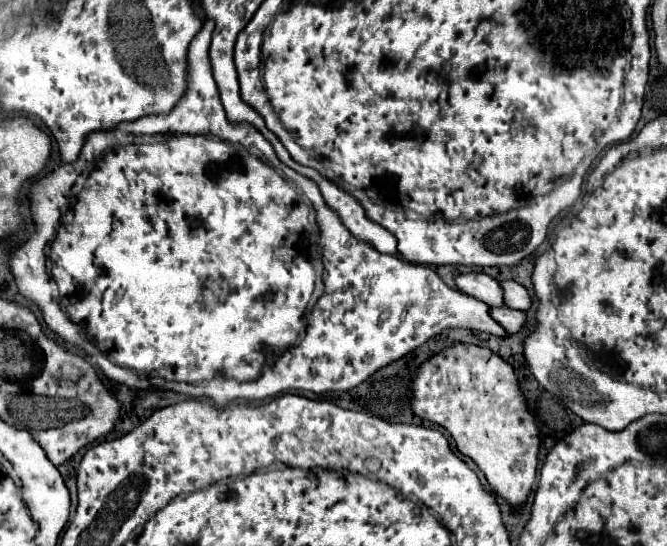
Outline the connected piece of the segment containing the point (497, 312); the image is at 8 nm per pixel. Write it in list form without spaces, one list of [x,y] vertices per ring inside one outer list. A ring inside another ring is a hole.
[[[493,307],[491,309],[491,317],[501,323],[501,327],[507,333],[519,333],[525,325],[527,325],[527,317],[523,311],[515,311],[509,307]]]

